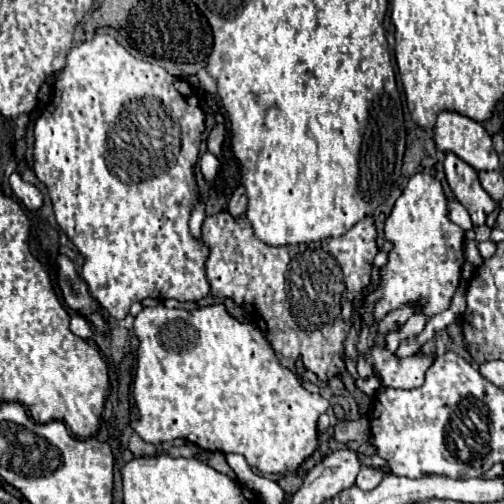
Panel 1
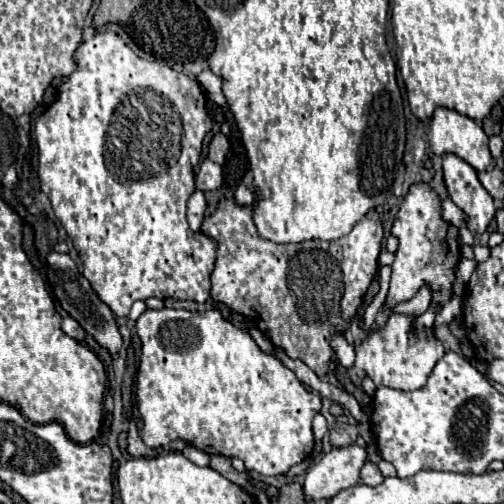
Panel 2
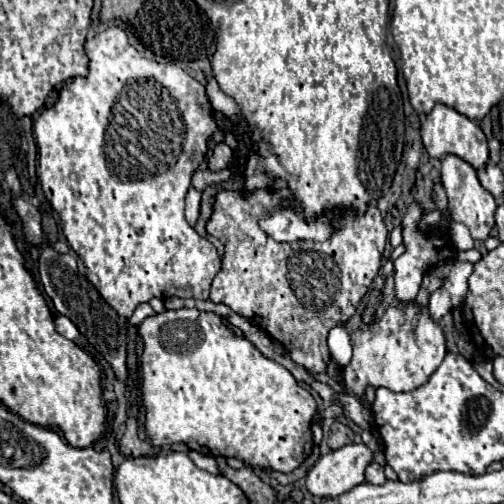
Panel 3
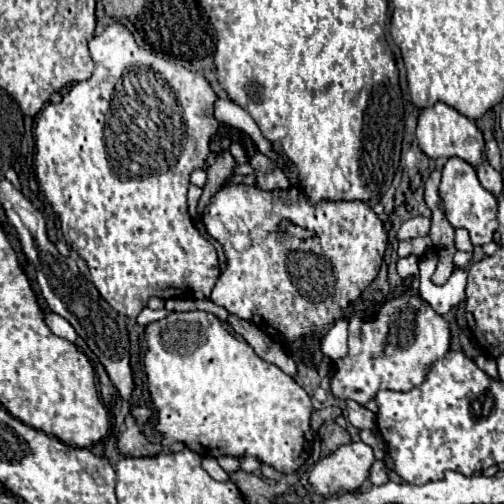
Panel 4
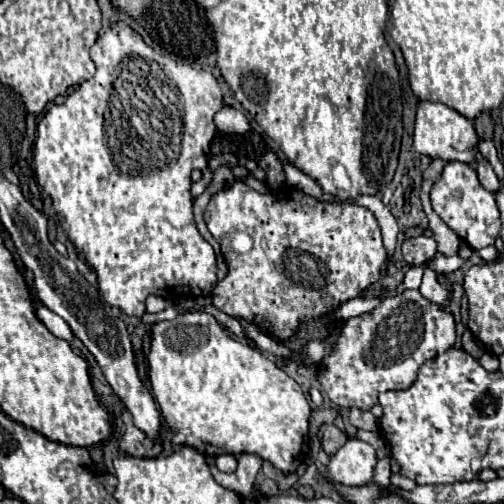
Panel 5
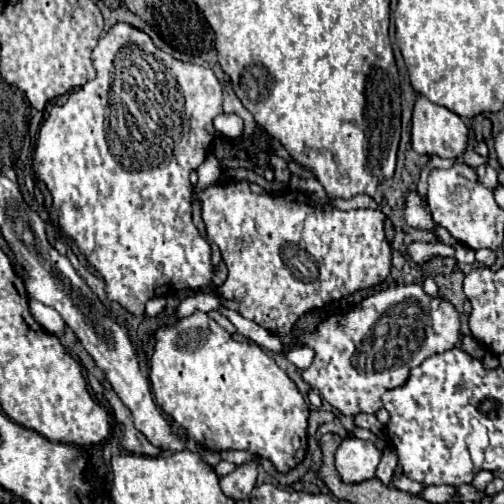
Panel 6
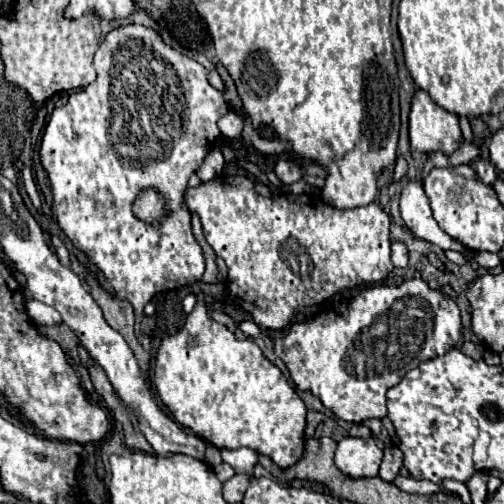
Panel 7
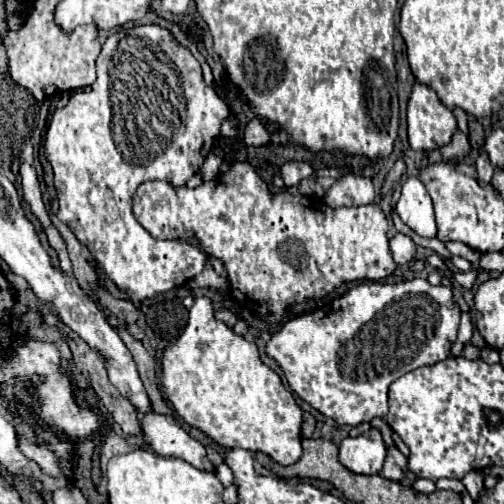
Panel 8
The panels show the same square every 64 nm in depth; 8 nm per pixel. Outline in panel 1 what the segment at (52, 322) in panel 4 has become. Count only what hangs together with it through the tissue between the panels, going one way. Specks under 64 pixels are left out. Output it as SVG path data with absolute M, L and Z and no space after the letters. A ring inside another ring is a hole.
M72 316L70 318L70 332L72 334L76 334L78 338L90 338L90 334L92 334L92 328L90 328L90 324L82 318L82 316Z

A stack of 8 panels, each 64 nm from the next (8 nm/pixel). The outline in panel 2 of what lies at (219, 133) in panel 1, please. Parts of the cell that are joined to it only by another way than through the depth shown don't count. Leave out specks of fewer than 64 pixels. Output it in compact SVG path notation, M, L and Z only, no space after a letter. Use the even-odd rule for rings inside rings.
M216 134L210 142L210 152L208 152L208 158L216 164L224 164L226 160L226 154L230 150L230 144L228 144L228 138L224 134Z

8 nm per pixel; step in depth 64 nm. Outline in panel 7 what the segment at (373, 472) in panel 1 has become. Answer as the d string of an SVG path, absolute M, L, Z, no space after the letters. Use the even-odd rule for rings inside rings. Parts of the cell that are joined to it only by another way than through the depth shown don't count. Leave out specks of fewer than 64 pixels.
M388 444L384 448L384 460L382 460L382 466L380 466L380 478L384 478L386 482L392 482L398 476L402 464L404 464L404 456L402 456L400 448L394 446L394 444Z

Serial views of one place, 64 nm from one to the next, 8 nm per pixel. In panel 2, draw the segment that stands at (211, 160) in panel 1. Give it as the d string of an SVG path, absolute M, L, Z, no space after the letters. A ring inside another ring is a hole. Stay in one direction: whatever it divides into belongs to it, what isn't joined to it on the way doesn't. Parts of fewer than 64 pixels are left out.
M203 158L195 177L195 185L196 189L203 192L218 189L223 185L223 169L209 158Z

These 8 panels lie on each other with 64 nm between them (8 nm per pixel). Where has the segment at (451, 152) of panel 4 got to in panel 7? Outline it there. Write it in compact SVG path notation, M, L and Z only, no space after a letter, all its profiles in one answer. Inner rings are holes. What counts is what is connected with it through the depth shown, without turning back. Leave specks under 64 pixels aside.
M416 90L410 108L410 146L418 152L454 152L462 138L458 116L438 106L428 92Z

